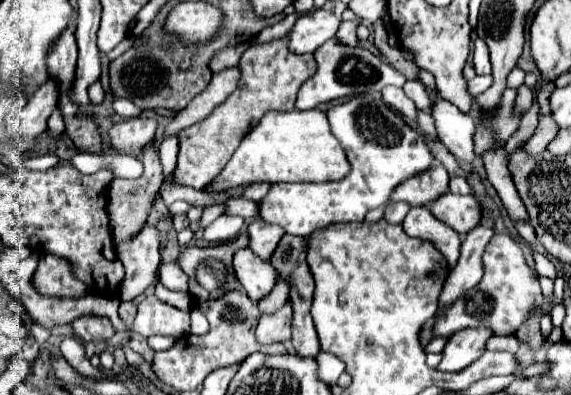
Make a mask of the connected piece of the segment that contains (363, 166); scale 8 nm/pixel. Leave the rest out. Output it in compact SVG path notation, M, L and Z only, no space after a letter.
M364 92L360 96L352 96L348 102L328 108L326 116L328 116L332 134L340 140L340 144L346 152L346 158L350 162L350 172L336 182L302 182L302 184L278 182L278 184L272 184L270 192L260 202L262 218L270 224L282 226L288 234L294 234L294 236L308 236L314 230L320 230L320 228L326 228L326 226L338 224L338 222L362 222L366 212L382 206L390 198L392 190L402 180L430 168L430 164L434 160L426 138L422 134L414 132L412 128L408 128L404 118L398 116L390 106L384 106L384 100L376 94Z

